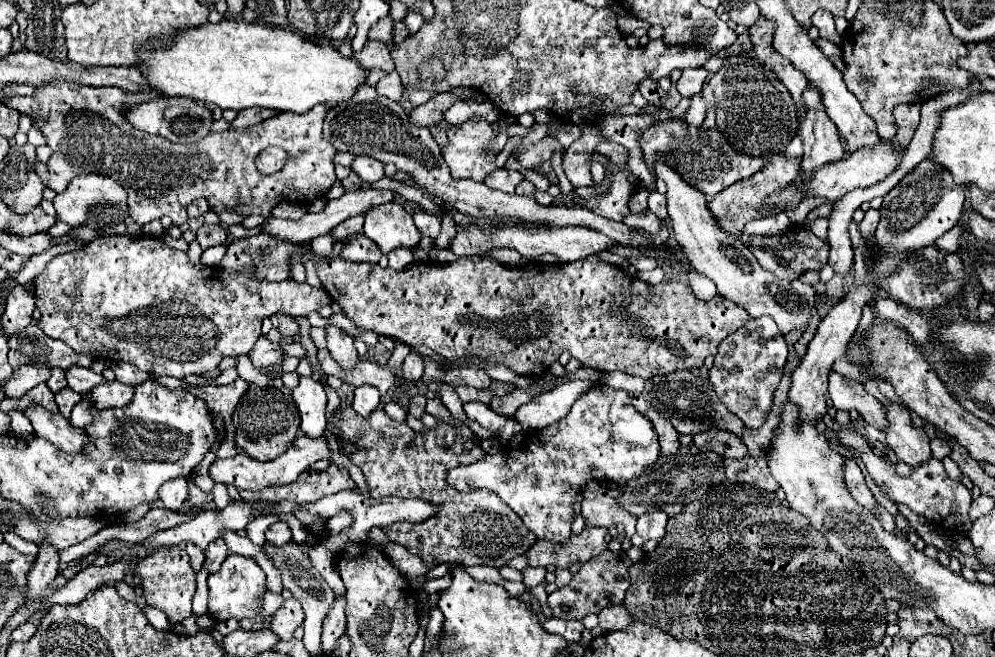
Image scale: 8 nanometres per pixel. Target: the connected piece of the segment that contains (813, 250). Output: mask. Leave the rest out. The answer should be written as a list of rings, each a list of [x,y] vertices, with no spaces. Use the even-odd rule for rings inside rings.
[[[793,225],[789,231],[785,231],[785,233],[781,233],[781,235],[771,235],[771,237],[767,237],[767,235],[751,235],[751,241],[745,243],[745,247],[755,255],[755,259],[759,261],[759,265],[761,265],[763,269],[775,273],[775,275],[777,275],[779,279],[783,279],[783,281],[795,281],[795,279],[799,279],[799,277],[801,277],[805,271],[809,271],[809,269],[817,269],[817,271],[819,271],[819,269],[827,263],[827,257],[829,257],[829,243],[823,241],[823,239],[819,239],[819,237],[815,237],[809,229],[799,227],[799,225]],[[763,247],[771,247],[773,251],[777,251],[777,255],[785,257],[785,259],[789,261],[789,269],[783,269],[783,267],[777,263],[775,255],[773,255],[771,251],[765,251]]]

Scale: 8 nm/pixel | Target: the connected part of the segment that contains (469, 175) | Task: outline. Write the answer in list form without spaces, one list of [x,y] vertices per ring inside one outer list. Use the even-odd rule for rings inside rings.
[[[473,117],[463,125],[451,125],[447,137],[449,143],[441,149],[441,155],[451,169],[451,177],[483,183],[485,177],[497,169],[497,153],[485,151],[487,143],[495,139],[495,133],[485,119]]]

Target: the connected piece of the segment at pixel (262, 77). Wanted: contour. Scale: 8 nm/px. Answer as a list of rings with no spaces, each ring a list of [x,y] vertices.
[[[223,19],[213,25],[207,23],[199,29],[181,31],[171,47],[153,43],[153,49],[143,47],[141,53],[143,75],[151,81],[153,87],[163,89],[169,97],[189,97],[203,103],[219,105],[221,109],[247,109],[247,107],[265,107],[273,111],[291,111],[305,113],[313,105],[327,105],[327,109],[349,101],[359,85],[367,83],[367,69],[357,65],[353,57],[343,57],[331,43],[311,43],[299,33],[283,27],[261,27],[255,23],[245,23],[243,19]]]

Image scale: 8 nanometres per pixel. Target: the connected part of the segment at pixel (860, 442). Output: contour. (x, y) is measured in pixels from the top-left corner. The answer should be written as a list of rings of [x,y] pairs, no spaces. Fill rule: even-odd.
[[[849,427],[849,429],[843,429],[837,433],[837,441],[839,445],[849,445],[851,449],[857,449],[863,463],[865,463],[865,469],[869,471],[869,475],[879,483],[881,491],[895,503],[905,503],[911,511],[915,511],[917,515],[923,515],[927,521],[931,521],[933,527],[939,525],[939,529],[943,531],[953,531],[955,527],[959,527],[961,523],[965,523],[969,519],[969,507],[971,507],[971,491],[967,491],[967,487],[963,483],[957,483],[953,481],[945,469],[943,469],[943,463],[939,459],[931,459],[927,463],[923,463],[921,467],[913,469],[913,475],[911,477],[899,477],[895,473],[895,465],[889,461],[889,459],[881,459],[879,455],[875,455],[863,433],[859,433],[857,429]]]

